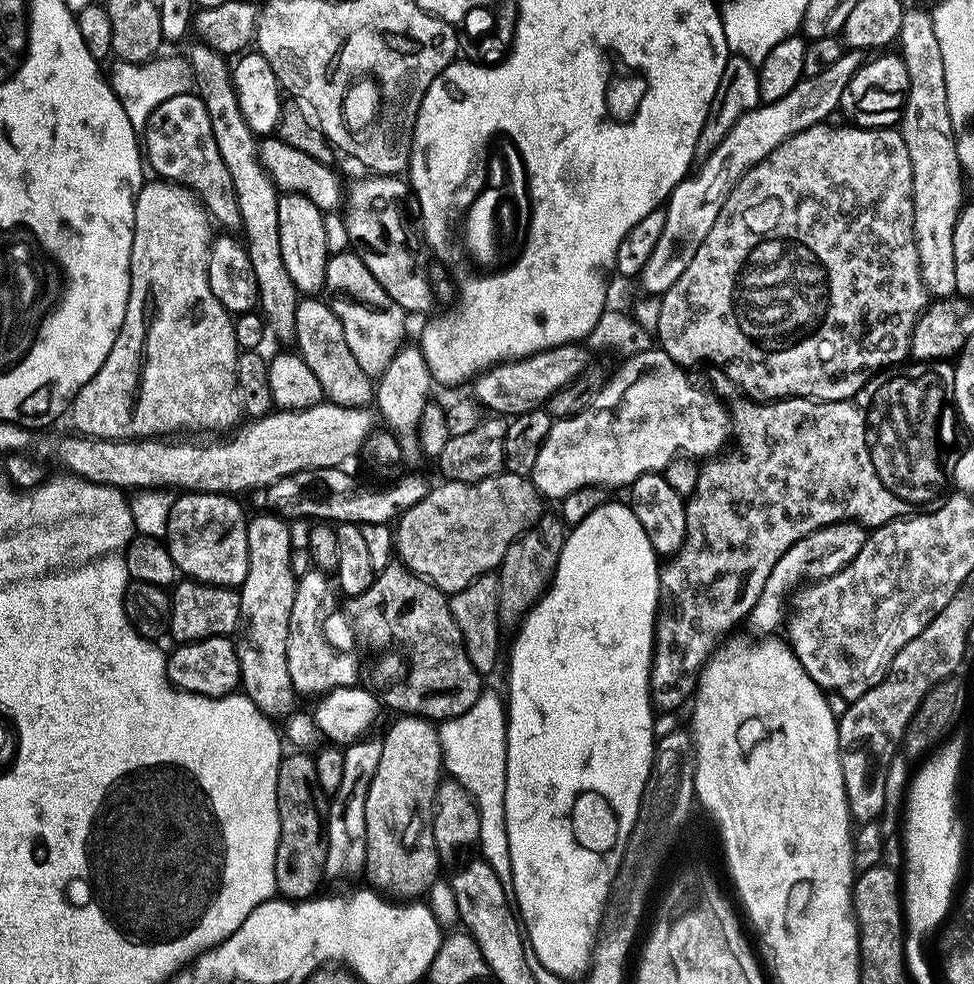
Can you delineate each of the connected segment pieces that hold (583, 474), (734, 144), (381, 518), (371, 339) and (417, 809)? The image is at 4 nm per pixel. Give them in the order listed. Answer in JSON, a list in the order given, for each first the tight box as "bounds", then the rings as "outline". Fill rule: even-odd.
[{"bounds":[530,350,730,502],"outline":[[[651,350],[644,353],[636,353],[632,357],[625,359],[620,364],[621,368],[613,374],[608,380],[608,385],[601,390],[600,393],[593,395],[588,401],[587,408],[581,410],[577,416],[568,416],[564,420],[557,420],[553,423],[550,434],[546,434],[546,442],[542,442],[542,450],[538,450],[538,462],[534,462],[534,470],[530,477],[532,485],[539,490],[541,497],[550,499],[553,502],[559,502],[564,499],[566,494],[574,494],[574,490],[582,490],[583,488],[603,488],[611,490],[611,488],[620,488],[630,486],[642,474],[647,472],[660,472],[673,458],[678,455],[690,456],[693,458],[708,458],[717,453],[724,445],[724,439],[727,441],[730,436],[730,421],[728,412],[723,403],[719,404],[716,400],[704,396],[704,392],[700,388],[695,388],[688,381],[688,376],[681,365],[674,363],[663,350]]]},{"bounds":[642,51,866,294],"outline":[[[845,51],[844,56],[838,58],[838,62],[834,62],[834,66],[830,66],[830,70],[822,70],[822,74],[817,76],[805,76],[794,86],[794,90],[790,90],[790,94],[786,94],[786,98],[778,98],[778,102],[761,104],[760,107],[750,110],[742,118],[738,118],[738,122],[734,122],[734,130],[730,130],[730,134],[726,134],[726,138],[722,138],[722,146],[718,146],[718,150],[714,150],[714,154],[710,154],[709,160],[699,167],[698,172],[700,173],[697,176],[689,175],[681,180],[680,185],[668,197],[666,226],[662,230],[662,238],[658,238],[658,246],[654,246],[654,254],[650,254],[650,262],[646,262],[642,273],[642,281],[644,280],[646,288],[644,290],[647,293],[662,294],[667,288],[674,286],[674,282],[678,282],[682,270],[686,270],[686,266],[690,266],[690,258],[694,258],[698,246],[702,246],[702,238],[706,238],[706,234],[710,234],[710,226],[714,226],[714,218],[718,218],[718,210],[722,210],[730,190],[734,190],[736,183],[755,164],[762,162],[762,158],[766,158],[778,145],[786,142],[786,138],[815,124],[825,123],[831,117],[828,115],[839,109],[842,90],[846,90],[846,82],[850,82],[850,78],[854,78],[854,74],[864,63],[866,63],[866,56],[863,51]]]},{"bounds":[255,467,430,524],"outline":[[[343,467],[323,469],[324,476],[324,496],[311,496],[308,491],[312,488],[312,472],[295,472],[293,476],[287,476],[281,480],[275,480],[272,484],[266,484],[262,488],[255,489],[257,509],[267,510],[272,514],[279,514],[285,518],[308,518],[316,522],[343,522],[346,524],[388,524],[404,515],[404,511],[410,506],[414,506],[422,497],[428,493],[430,484],[420,476],[404,476],[393,488],[388,488],[385,492],[375,492],[372,488],[363,488],[354,477],[348,472],[343,472]]]},{"bounds":[326,250,406,378],"outline":[[[349,250],[329,255],[326,266],[326,301],[337,318],[341,320],[345,330],[347,345],[354,354],[355,361],[371,378],[378,378],[390,366],[390,362],[405,347],[404,319],[406,313],[382,286],[378,286],[378,278],[366,270],[366,262]]]},{"bounds":[364,715,444,898],"outline":[[[405,715],[396,718],[396,721],[388,728],[388,733],[382,736],[382,759],[378,762],[378,774],[374,774],[374,782],[370,782],[370,794],[366,794],[366,862],[364,872],[373,889],[387,894],[392,898],[420,898],[424,891],[436,880],[436,871],[442,868],[439,854],[436,852],[435,838],[432,833],[433,811],[436,802],[436,789],[442,781],[442,765],[444,755],[440,749],[440,734],[437,725],[431,720],[425,720],[419,716]]]}]

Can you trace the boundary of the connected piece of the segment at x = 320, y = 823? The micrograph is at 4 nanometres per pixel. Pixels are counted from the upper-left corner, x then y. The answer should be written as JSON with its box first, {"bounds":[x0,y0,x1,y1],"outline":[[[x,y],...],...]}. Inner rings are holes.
{"bounds":[276,750,328,900],"outline":[[[292,750],[278,770],[278,818],[280,841],[276,851],[276,891],[285,900],[311,900],[325,883],[328,845],[328,805],[326,793],[318,786],[315,759],[307,751]]]}

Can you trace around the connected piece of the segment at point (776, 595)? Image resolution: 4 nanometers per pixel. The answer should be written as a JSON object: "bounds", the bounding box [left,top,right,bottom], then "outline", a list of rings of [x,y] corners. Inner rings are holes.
{"bounds":[750,522,870,634],"outline":[[[860,522],[831,524],[819,528],[817,532],[812,532],[794,546],[790,546],[790,550],[786,550],[786,554],[782,554],[782,558],[774,562],[774,570],[770,570],[770,578],[766,578],[766,586],[762,586],[762,594],[758,594],[758,602],[754,602],[752,607],[750,621],[752,620],[753,626],[760,631],[757,633],[772,634],[777,631],[775,628],[779,624],[781,627],[786,597],[793,590],[799,589],[805,582],[815,582],[824,579],[825,576],[832,576],[835,572],[841,572],[870,538],[869,533],[864,531],[866,531],[865,525]],[[780,611],[782,611],[781,616]]]}

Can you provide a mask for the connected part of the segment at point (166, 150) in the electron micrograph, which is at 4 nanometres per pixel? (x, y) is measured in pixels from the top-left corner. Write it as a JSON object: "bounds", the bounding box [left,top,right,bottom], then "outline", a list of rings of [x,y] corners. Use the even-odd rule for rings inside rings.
{"bounds":[142,90,240,229],"outline":[[[181,90],[176,96],[166,99],[145,122],[142,129],[142,152],[147,167],[151,171],[153,168],[157,177],[192,189],[202,198],[204,207],[214,217],[215,223],[224,227],[221,229],[239,229],[240,207],[232,190],[230,170],[226,170],[226,162],[222,162],[222,154],[218,154],[218,142],[214,142],[210,114],[206,114],[206,106],[199,96],[188,92]]]}

